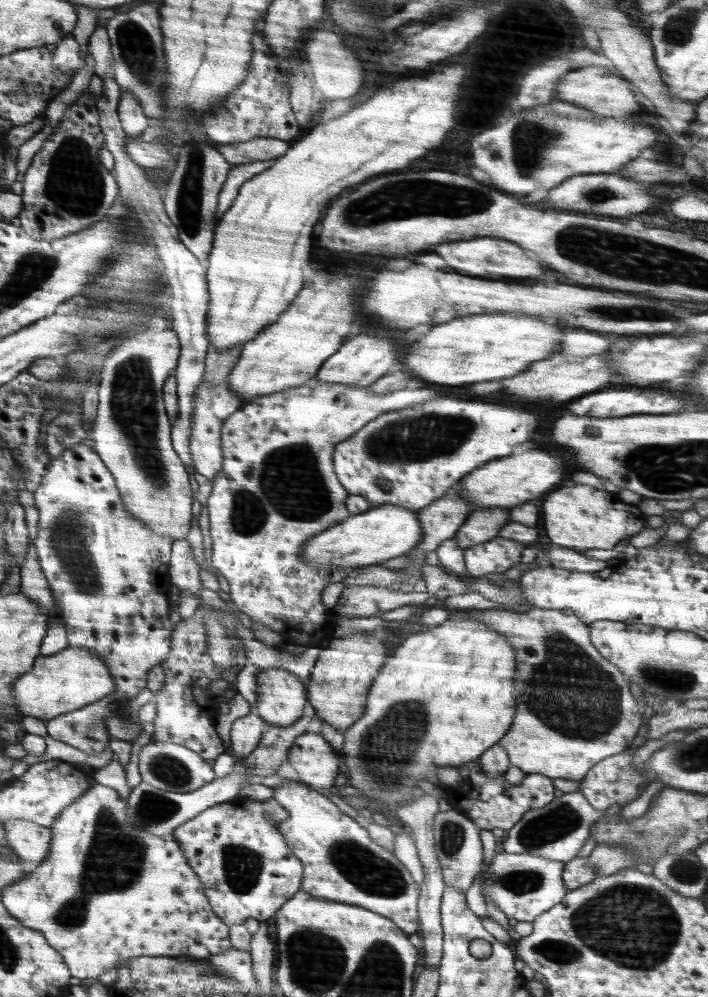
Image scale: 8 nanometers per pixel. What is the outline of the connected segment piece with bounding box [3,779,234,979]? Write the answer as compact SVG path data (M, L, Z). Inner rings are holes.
M94 779L94 785L84 795L80 796L80 799L70 803L70 806L66 807L53 823L54 840L46 862L26 875L22 881L4 888L3 901L14 917L22 919L22 923L28 927L44 931L46 937L48 937L48 942L65 955L65 962L70 966L74 977L80 979L102 978L108 970L123 966L122 962L118 962L118 960L132 960L132 958L140 958L140 956L182 956L180 960L183 960L186 959L186 956L190 956L190 959L192 959L192 956L196 956L196 958L206 958L209 961L214 955L224 953L234 947L231 926L214 911L214 905L212 905L210 897L206 893L206 885L202 883L198 871L190 865L190 859L184 854L180 839L175 834L156 835L135 826L131 816L129 816L130 803L128 802L129 799L124 800L116 788L102 785Z

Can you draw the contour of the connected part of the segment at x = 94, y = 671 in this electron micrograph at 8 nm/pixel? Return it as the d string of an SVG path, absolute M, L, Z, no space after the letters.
M68 647L58 654L42 655L34 668L16 682L15 688L16 707L20 707L22 717L34 717L46 723L98 703L119 690L108 663L92 649L84 647Z

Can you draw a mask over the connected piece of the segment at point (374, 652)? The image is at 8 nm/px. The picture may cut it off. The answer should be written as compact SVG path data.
M368 632L332 639L328 647L320 651L307 685L309 702L316 710L316 716L343 732L362 718L367 712L370 686L373 686L384 667L384 658L386 646Z

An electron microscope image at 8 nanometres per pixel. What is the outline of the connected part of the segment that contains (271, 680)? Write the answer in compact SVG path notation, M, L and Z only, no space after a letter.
M281 668L257 673L256 710L269 726L288 726L300 719L306 706L304 683L292 671Z

